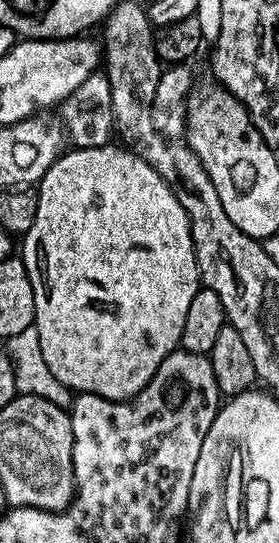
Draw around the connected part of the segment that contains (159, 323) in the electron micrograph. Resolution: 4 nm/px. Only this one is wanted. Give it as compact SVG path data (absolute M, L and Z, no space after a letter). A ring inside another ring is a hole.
M108 143L101 147L88 149L68 148L45 171L45 175L37 183L37 211L33 219L33 227L22 234L23 253L21 259L25 263L25 271L29 275L29 283L33 283L33 307L35 308L34 328L37 339L41 343L41 355L45 355L45 363L49 371L57 375L60 384L76 394L92 393L110 401L130 401L153 379L157 367L165 363L165 359L176 349L180 348L181 331L185 331L185 314L193 303L193 295L201 288L199 268L193 251L193 235L189 227L189 219L185 215L185 207L177 203L177 195L145 163L145 159L138 157L126 147L115 143Z

